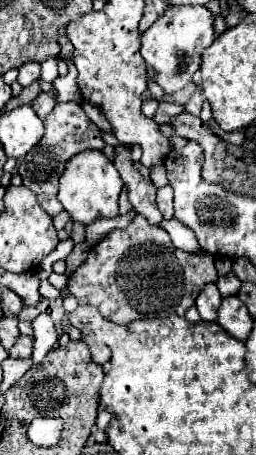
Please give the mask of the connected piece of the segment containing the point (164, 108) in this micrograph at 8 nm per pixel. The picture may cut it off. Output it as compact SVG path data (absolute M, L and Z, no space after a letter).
M160 102L158 106L158 112L154 116L154 120L158 124L170 124L180 112L184 112L184 106L182 104L170 104L170 102Z

